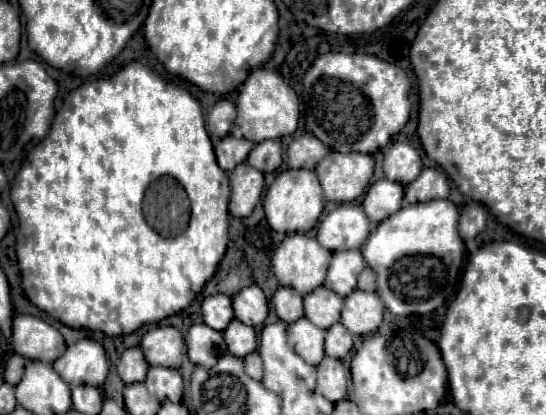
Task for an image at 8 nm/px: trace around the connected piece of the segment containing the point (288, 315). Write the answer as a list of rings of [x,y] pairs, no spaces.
[[[279,287],[273,295],[273,305],[285,323],[295,323],[303,317],[303,297],[291,287]]]

